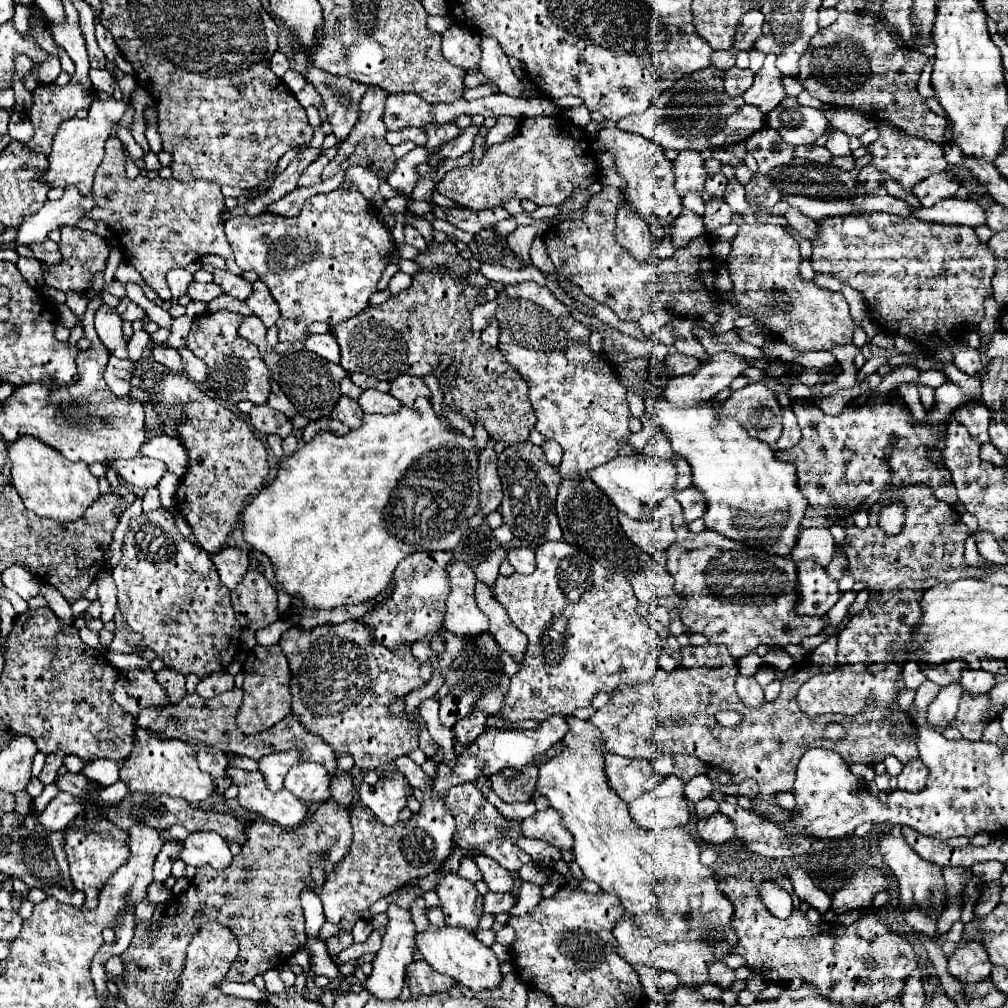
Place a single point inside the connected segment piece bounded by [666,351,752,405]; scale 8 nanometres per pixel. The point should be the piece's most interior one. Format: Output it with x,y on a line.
717,373

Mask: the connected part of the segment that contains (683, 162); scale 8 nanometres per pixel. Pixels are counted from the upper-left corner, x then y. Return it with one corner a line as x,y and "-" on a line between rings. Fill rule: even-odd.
680,151
674,159
674,175
676,175
676,189
678,195
684,197
690,189
702,191
704,181
708,177
704,159
698,151

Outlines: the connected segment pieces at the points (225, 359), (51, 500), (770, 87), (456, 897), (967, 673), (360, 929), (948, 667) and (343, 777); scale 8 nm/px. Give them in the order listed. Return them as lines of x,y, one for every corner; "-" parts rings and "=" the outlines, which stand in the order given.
232,311
204,313
194,319
186,345
196,357
200,357
206,363
208,387
220,399
230,403
238,401
266,403
270,393
270,371
266,369
258,347
238,335
238,321
242,321
242,315
=
26,435
8,443
8,457
12,461
12,481
28,511
38,517
50,517
62,523
76,521
98,499
98,479
90,473
86,463
68,461
58,449
=
770,53
762,65
762,69
756,73
754,83
748,91
744,91
744,101
748,105
756,105
762,109
762,113
770,113
784,97
786,91
782,87
782,73
776,67
776,55
=
448,871
438,877
436,893
440,897
446,923
474,931
482,917
482,895
476,891
474,883
462,879
456,871
=
962,669
962,687
968,693
988,693
994,687
994,675
982,671
982,669
=
365,920
357,921
352,929
354,942
365,942
372,931
373,928
=
946,661
946,663
936,665
936,667
920,663
920,671
924,673
926,679
930,679
932,683
944,687
944,685
950,685
952,681
958,681
962,665
964,665
964,661
=
336,767
336,775
332,777
332,799
338,801
338,805
352,805
354,799
354,783
350,773

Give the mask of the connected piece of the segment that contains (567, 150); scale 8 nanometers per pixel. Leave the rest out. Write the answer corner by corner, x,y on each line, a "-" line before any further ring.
530,117
530,121
520,121
518,133
510,141
494,145
486,151
480,165
448,171
436,185
436,191
470,209
490,209
502,205
502,199
514,195
518,199
530,199
536,205
562,205
572,197
574,189
588,189
596,181
594,175
598,177
598,167
590,155
590,143
584,130
563,117

